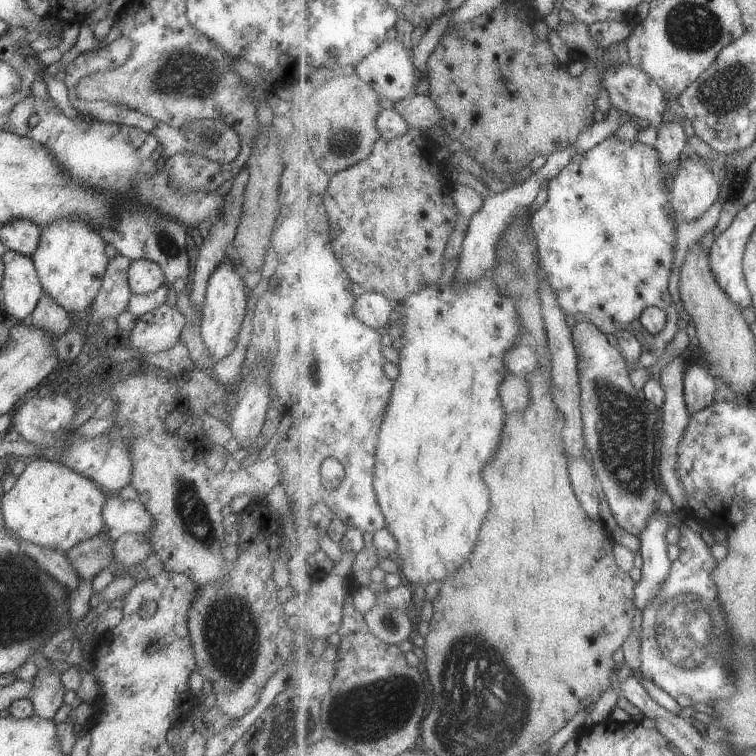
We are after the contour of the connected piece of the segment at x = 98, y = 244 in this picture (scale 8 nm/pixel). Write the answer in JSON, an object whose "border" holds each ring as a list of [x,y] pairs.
{"border":[[[56,218],[40,228],[40,237],[30,256],[42,289],[67,312],[79,312],[94,301],[102,283],[108,258],[104,240],[83,221]]]}

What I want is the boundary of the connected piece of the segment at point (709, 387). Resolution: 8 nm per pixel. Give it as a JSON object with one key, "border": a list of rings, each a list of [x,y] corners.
{"border":[[[690,366],[684,376],[684,393],[690,416],[717,401],[718,386],[709,366]]]}

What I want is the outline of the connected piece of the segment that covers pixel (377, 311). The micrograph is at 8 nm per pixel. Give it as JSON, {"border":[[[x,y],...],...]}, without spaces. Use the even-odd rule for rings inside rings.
{"border":[[[364,291],[353,304],[354,313],[367,326],[381,330],[392,319],[396,303],[384,294]]]}

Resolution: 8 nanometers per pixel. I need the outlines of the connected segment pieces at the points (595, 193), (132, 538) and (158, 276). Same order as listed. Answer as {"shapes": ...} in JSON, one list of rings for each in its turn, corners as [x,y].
{"shapes":[[[[609,135],[600,143],[590,149],[579,151],[562,171],[549,181],[548,198],[546,202],[535,208],[532,216],[532,227],[537,237],[538,254],[542,268],[552,284],[557,295],[557,300],[565,311],[565,314],[573,316],[577,322],[589,321],[597,325],[604,333],[617,334],[625,331],[625,328],[639,320],[644,310],[650,306],[665,309],[671,304],[671,294],[669,294],[669,276],[673,268],[673,258],[675,258],[675,246],[677,246],[677,223],[669,210],[671,203],[672,184],[676,180],[677,174],[682,167],[682,158],[674,160],[672,163],[664,163],[660,152],[655,146],[645,145],[639,141],[624,141],[617,135]]],[[[120,533],[116,534],[116,541],[112,546],[113,559],[116,560],[116,564],[113,565],[113,576],[115,574],[114,570],[119,567],[120,570],[117,572],[117,577],[122,576],[122,570],[126,569],[128,566],[134,565],[135,563],[145,560],[147,557],[153,555],[152,548],[149,547],[149,540],[143,535],[143,533]]],[[[147,259],[131,261],[127,269],[129,288],[135,294],[149,294],[164,283],[164,274],[159,265]]]]}

